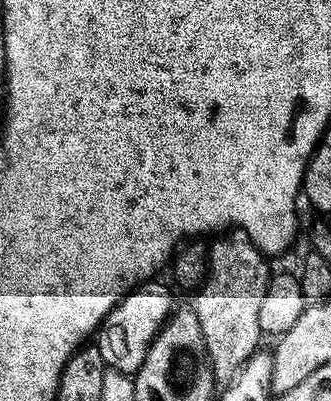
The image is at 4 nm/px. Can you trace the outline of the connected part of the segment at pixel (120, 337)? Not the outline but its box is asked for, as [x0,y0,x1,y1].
[94,282,174,373]

